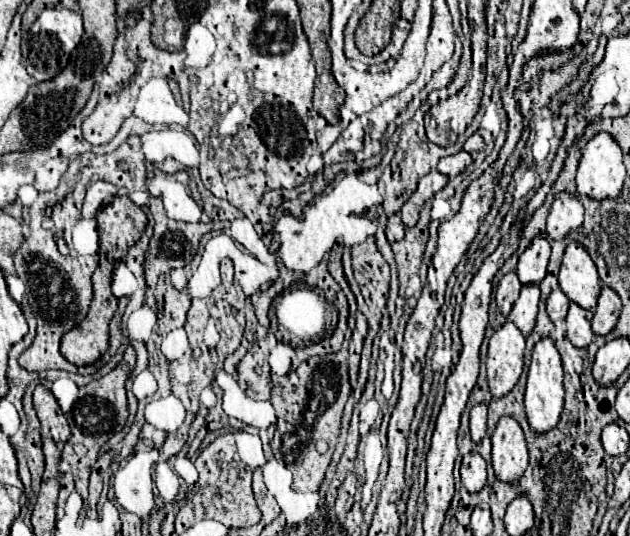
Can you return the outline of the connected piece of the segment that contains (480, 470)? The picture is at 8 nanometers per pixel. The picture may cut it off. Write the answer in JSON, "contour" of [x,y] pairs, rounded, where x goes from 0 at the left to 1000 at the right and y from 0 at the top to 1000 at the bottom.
{"contour":[[[749,841],[733,853],[733,871],[730,871],[730,890],[737,909],[749,916],[762,916],[771,905],[771,860],[765,856],[762,845]]]}

